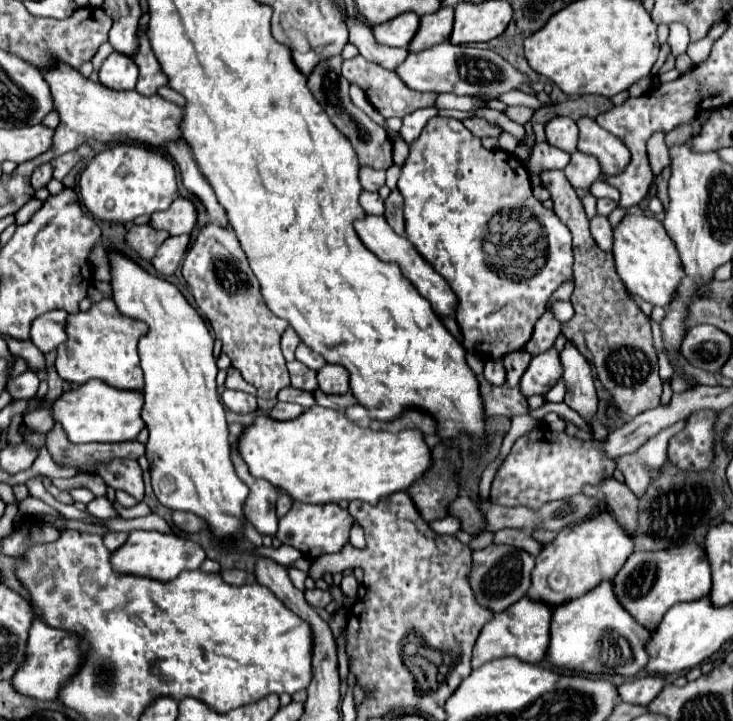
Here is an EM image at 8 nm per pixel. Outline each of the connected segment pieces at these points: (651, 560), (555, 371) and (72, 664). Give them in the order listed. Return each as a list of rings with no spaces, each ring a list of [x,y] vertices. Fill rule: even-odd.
[[[684,543],[664,551],[636,551],[614,577],[614,589],[624,609],[628,609],[628,613],[632,613],[632,617],[636,617],[648,631],[654,631],[672,605],[680,601],[696,601],[710,593],[712,571],[704,545]]]
[[[552,347],[552,351],[540,353],[530,361],[530,365],[528,365],[528,369],[526,369],[526,373],[522,375],[522,381],[520,381],[520,393],[524,397],[544,395],[550,387],[556,385],[560,375],[562,375],[560,355]]]
[[[36,619],[30,627],[24,661],[12,677],[12,687],[20,695],[26,695],[26,697],[32,697],[38,701],[52,701],[52,699],[56,699],[58,685],[64,683],[64,679],[70,679],[82,661],[84,661],[84,643],[80,643],[78,637],[74,637],[68,631],[52,629],[44,623],[40,623],[40,619]]]

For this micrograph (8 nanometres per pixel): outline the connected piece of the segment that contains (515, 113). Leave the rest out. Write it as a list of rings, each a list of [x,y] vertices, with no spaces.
[[[516,105],[516,107],[506,107],[504,115],[506,115],[506,117],[510,117],[512,121],[520,123],[520,125],[526,125],[526,123],[532,119],[532,115],[534,115],[534,109],[530,109],[530,107],[524,107],[524,105]]]

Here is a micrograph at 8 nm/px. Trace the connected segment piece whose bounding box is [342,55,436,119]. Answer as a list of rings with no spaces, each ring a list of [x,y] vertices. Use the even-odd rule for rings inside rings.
[[[362,55],[344,61],[342,63],[342,75],[350,81],[360,85],[360,89],[366,93],[366,97],[370,99],[370,103],[374,105],[374,109],[378,109],[378,113],[388,119],[388,117],[404,117],[420,107],[432,107],[436,101],[436,93],[418,93],[418,91],[410,91],[408,87],[404,87],[404,83],[400,83],[398,75],[394,71],[388,71],[384,67],[380,67],[378,63],[370,63],[366,61]]]

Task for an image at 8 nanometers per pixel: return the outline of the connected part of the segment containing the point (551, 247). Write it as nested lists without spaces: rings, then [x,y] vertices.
[[[432,117],[426,127],[422,129],[420,137],[416,141],[410,143],[410,155],[406,159],[406,163],[402,165],[402,175],[398,179],[398,191],[404,197],[404,219],[406,219],[406,235],[412,241],[412,245],[418,249],[418,253],[434,267],[436,273],[440,273],[450,289],[454,291],[454,295],[458,297],[458,305],[456,305],[456,321],[462,333],[462,345],[468,353],[478,353],[490,359],[502,359],[508,353],[520,351],[524,349],[524,345],[530,341],[532,331],[534,331],[534,323],[540,319],[540,315],[546,311],[546,301],[550,299],[550,295],[566,281],[572,281],[572,237],[568,227],[564,227],[564,223],[560,223],[560,219],[556,219],[556,215],[552,215],[552,209],[546,209],[534,195],[532,195],[532,187],[530,187],[530,175],[528,169],[524,167],[524,163],[520,163],[512,153],[504,151],[504,149],[484,149],[480,139],[474,137],[458,119],[450,119],[450,117]]]

